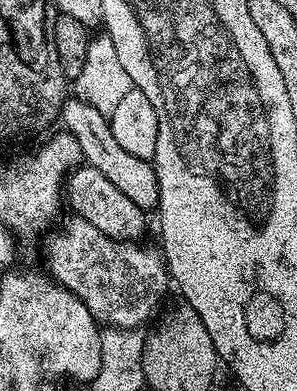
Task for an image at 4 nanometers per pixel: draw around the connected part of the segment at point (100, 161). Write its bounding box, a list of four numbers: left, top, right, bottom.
[60,96,160,212]

